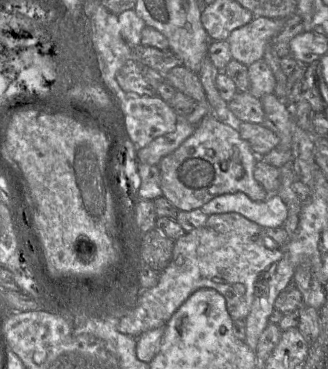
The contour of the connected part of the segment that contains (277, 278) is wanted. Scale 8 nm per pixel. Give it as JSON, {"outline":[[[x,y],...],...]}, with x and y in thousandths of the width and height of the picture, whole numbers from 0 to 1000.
{"outline":[[[869,691],[845,715],[802,737],[777,772],[765,840],[747,864],[747,930],[777,957],[790,913],[820,878],[820,856],[838,840],[838,813],[878,772],[890,770],[896,734]]]}

